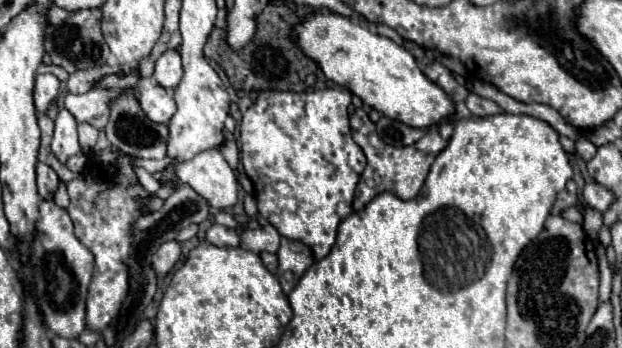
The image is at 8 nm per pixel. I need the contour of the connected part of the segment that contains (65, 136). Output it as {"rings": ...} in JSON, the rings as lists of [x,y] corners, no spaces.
{"rings":[[[60,108],[54,120],[54,138],[52,138],[52,152],[60,162],[66,162],[70,156],[80,154],[80,142],[76,134],[76,118],[66,110]]]}

